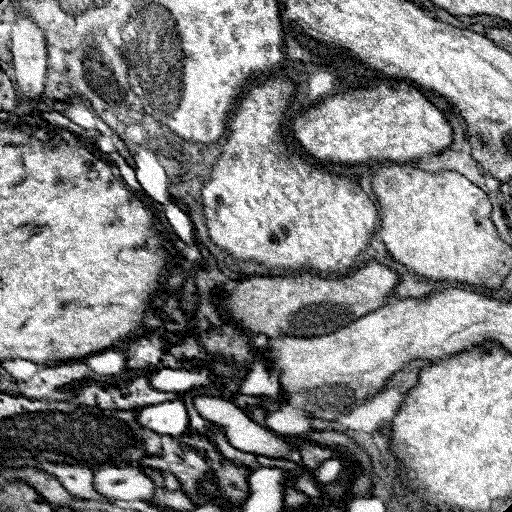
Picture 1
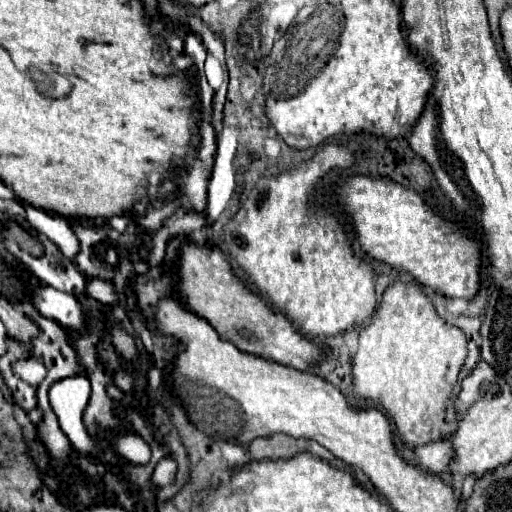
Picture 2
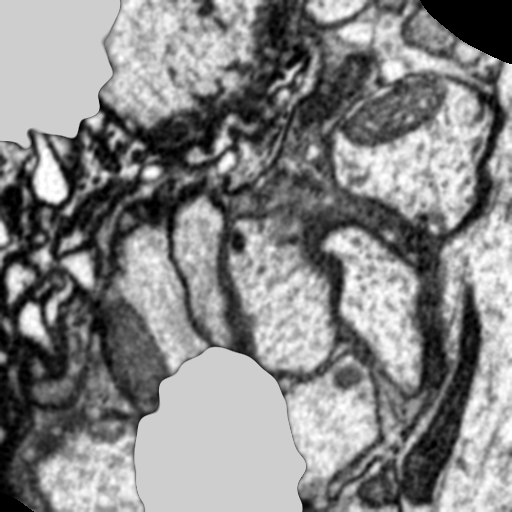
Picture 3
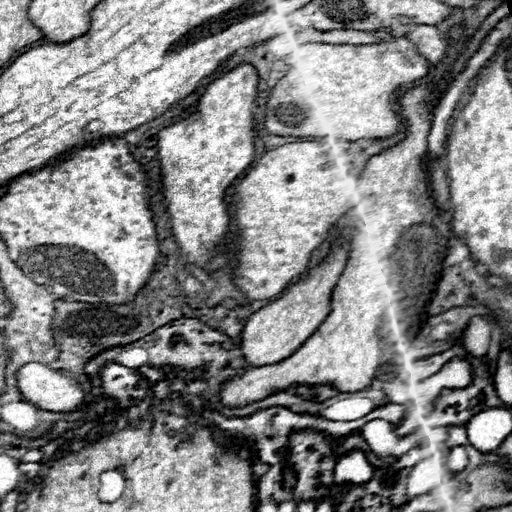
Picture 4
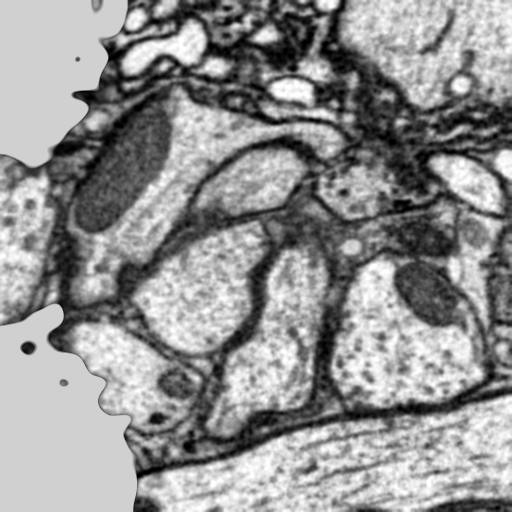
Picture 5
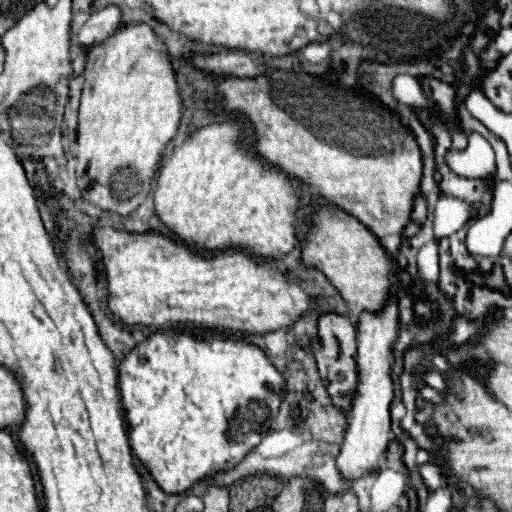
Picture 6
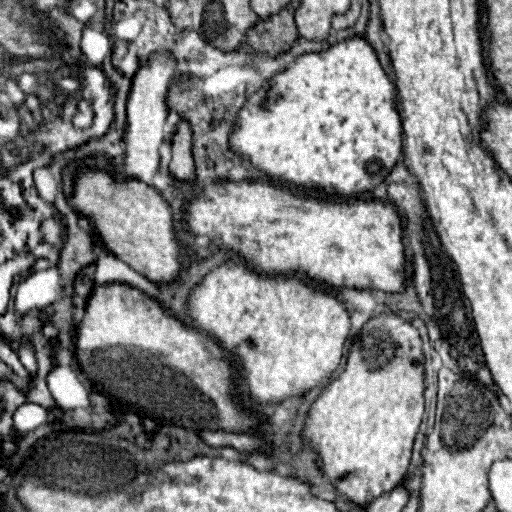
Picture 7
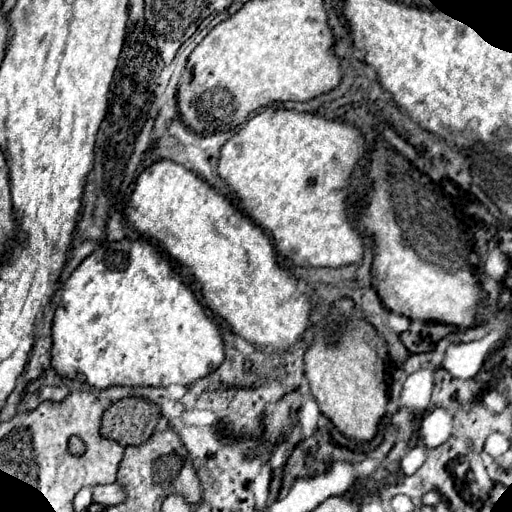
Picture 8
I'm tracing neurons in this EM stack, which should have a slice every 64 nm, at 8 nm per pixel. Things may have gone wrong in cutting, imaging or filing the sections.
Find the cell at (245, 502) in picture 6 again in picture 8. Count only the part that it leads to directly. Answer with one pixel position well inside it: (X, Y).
(128, 421)

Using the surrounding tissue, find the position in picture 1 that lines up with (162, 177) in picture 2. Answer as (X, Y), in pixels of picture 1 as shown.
(133, 258)

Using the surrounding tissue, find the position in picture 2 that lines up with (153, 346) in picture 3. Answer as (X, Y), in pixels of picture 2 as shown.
(214, 386)

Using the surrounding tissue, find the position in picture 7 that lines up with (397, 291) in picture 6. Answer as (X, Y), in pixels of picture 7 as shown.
(118, 211)

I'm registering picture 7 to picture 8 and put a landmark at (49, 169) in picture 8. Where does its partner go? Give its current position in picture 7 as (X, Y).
(476, 212)

